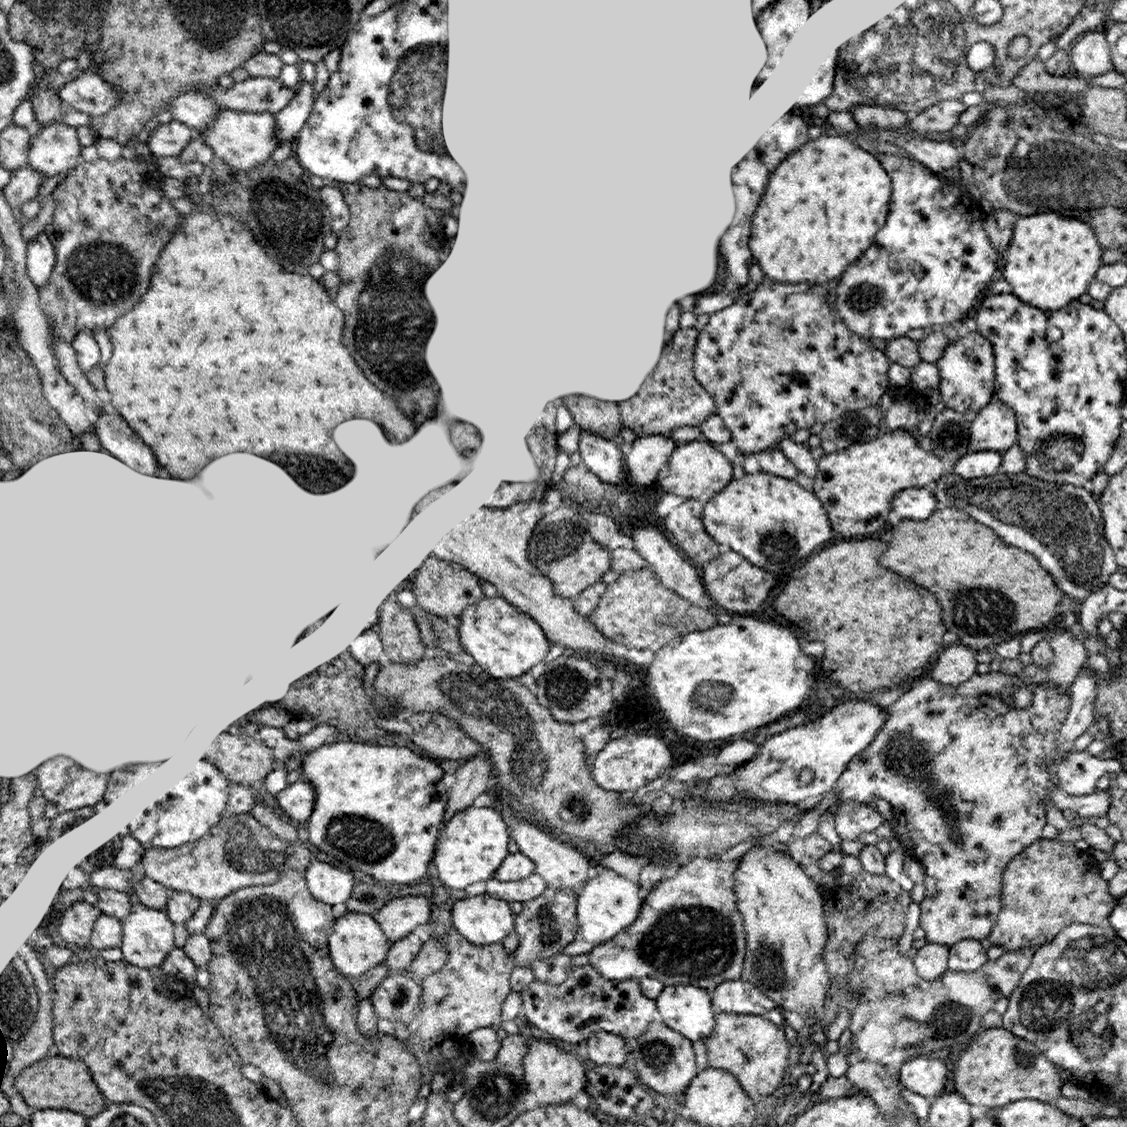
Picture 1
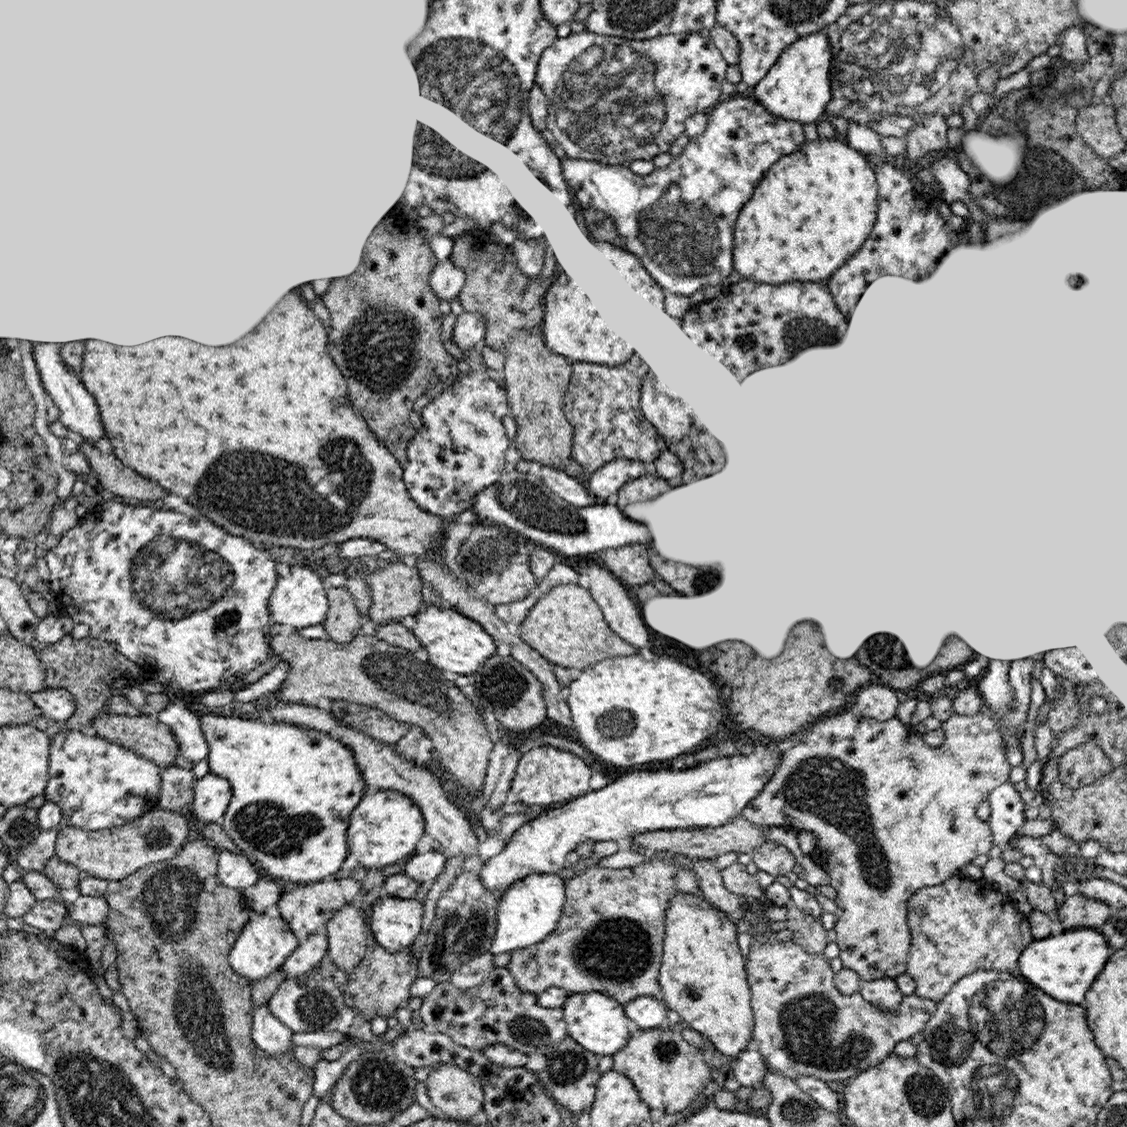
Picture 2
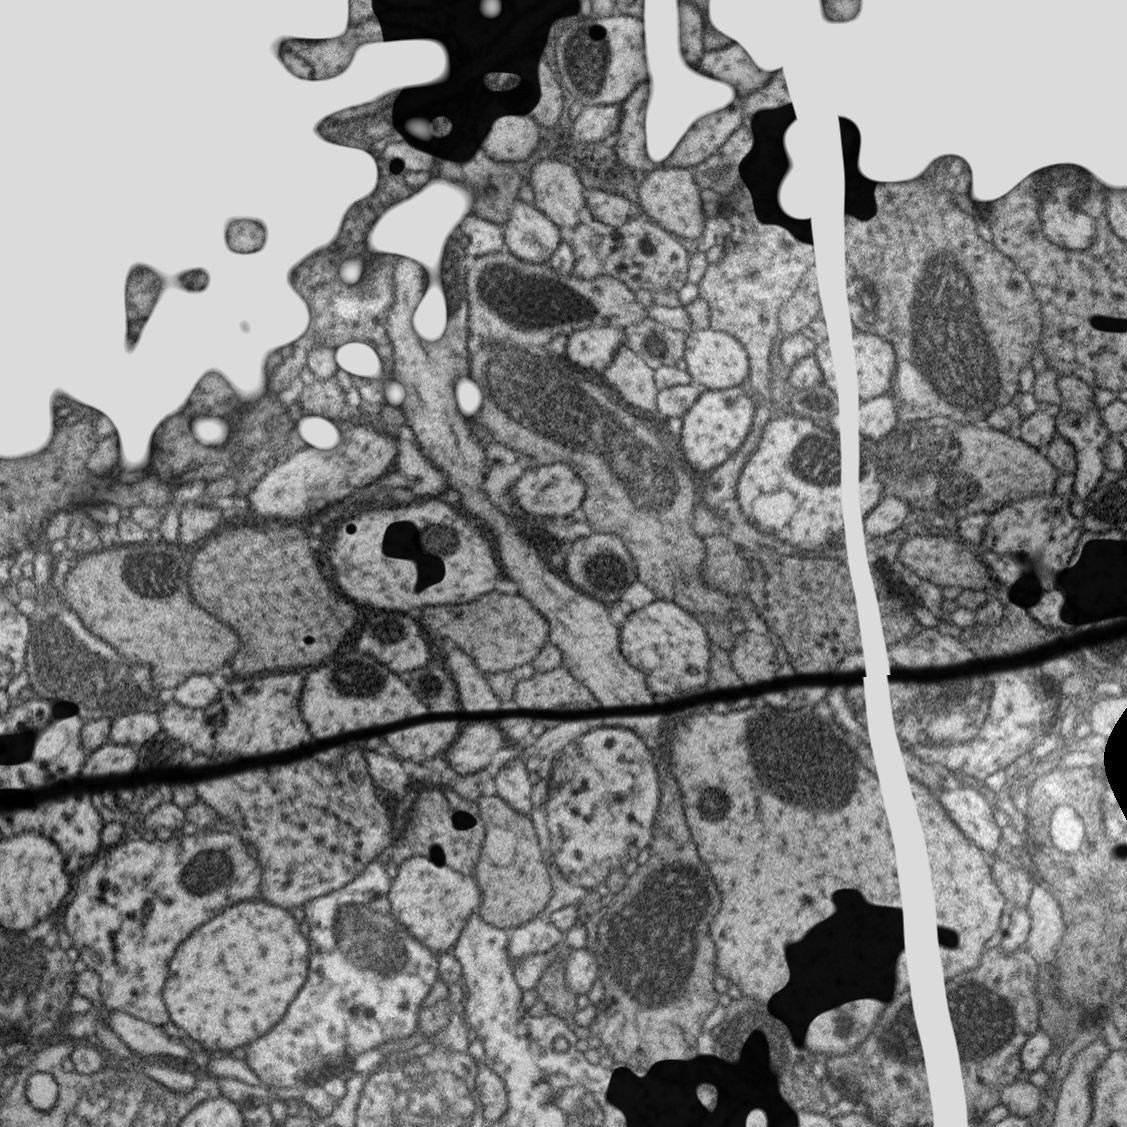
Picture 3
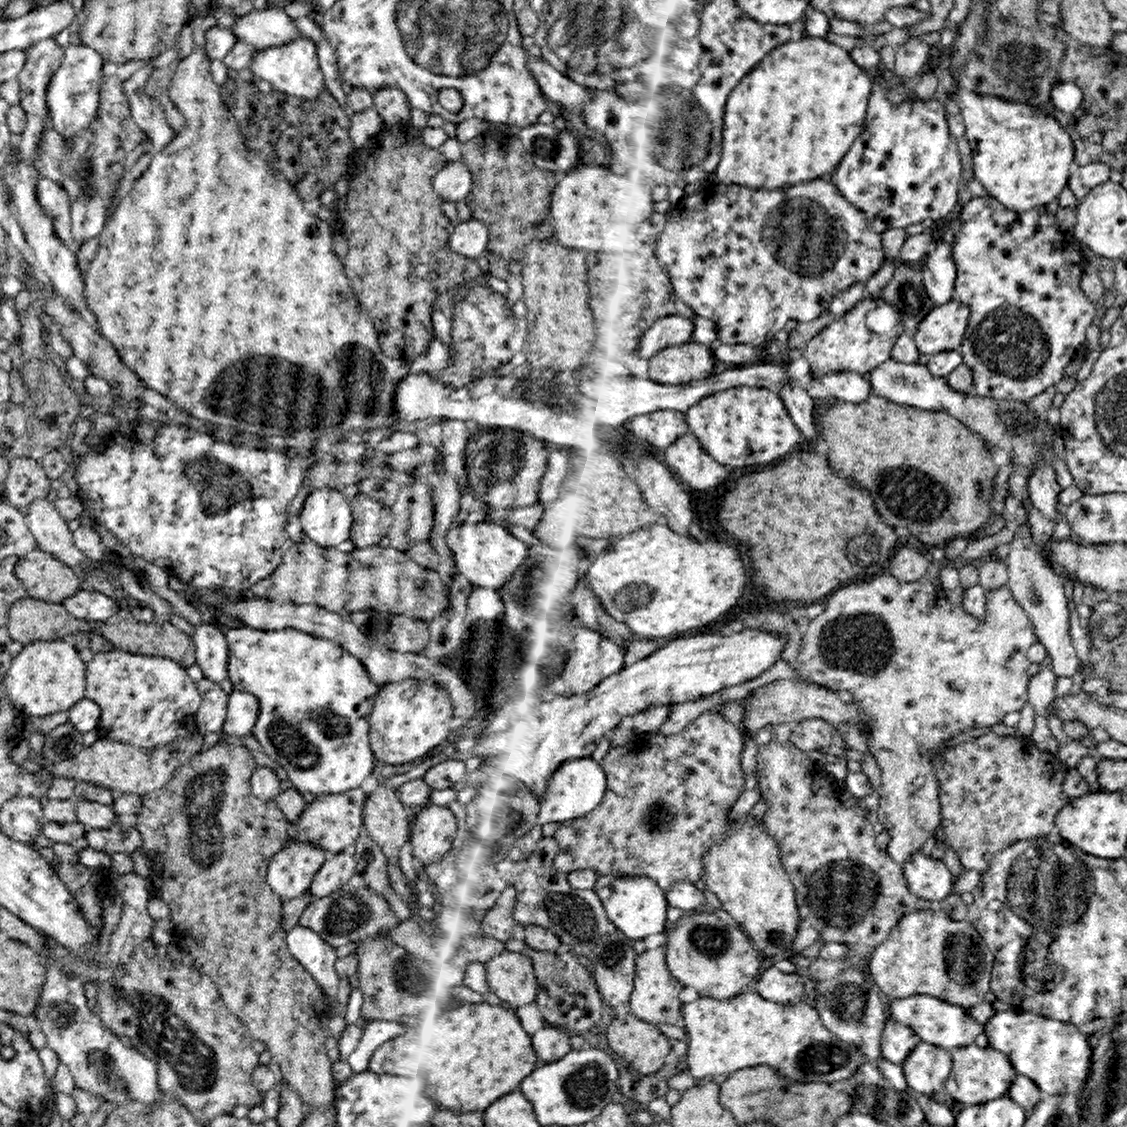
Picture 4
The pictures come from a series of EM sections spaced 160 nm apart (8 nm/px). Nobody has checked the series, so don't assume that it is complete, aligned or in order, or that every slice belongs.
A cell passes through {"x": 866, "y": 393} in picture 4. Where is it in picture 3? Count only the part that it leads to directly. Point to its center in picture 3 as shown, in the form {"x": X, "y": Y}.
{"x": 198, "y": 690}

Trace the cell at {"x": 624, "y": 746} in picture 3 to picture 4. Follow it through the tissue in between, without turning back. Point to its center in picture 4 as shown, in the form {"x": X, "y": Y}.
{"x": 485, "y": 333}

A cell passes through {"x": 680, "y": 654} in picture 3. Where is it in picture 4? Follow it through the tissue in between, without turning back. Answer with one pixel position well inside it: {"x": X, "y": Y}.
{"x": 488, "y": 555}

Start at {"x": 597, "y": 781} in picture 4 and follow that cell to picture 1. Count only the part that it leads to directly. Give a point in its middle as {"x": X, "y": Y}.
{"x": 611, "y": 903}

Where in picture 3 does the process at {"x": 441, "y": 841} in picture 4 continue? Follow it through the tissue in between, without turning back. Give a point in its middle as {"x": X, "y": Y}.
{"x": 715, "y": 358}

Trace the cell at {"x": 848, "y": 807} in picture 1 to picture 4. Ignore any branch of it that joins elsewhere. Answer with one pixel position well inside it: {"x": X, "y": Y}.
{"x": 809, "y": 735}

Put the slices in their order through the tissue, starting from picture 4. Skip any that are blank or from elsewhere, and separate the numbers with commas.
4, 2, 1, 3

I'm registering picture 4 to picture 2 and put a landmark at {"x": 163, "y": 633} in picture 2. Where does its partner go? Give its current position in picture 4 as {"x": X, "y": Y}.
{"x": 190, "y": 538}

